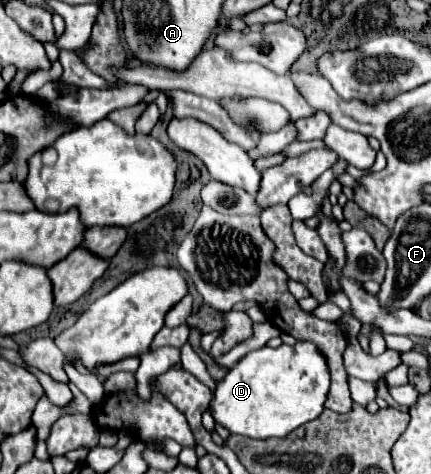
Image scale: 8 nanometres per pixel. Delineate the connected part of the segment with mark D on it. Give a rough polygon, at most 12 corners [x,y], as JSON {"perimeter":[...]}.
{"perimeter":[[312,343],[246,353],[210,413],[232,435],[286,437],[322,413]]}

